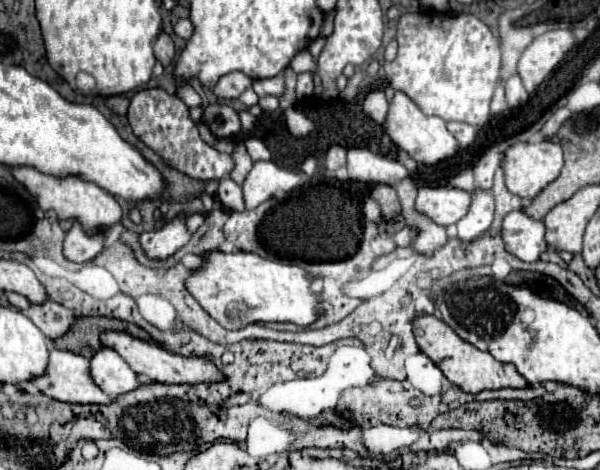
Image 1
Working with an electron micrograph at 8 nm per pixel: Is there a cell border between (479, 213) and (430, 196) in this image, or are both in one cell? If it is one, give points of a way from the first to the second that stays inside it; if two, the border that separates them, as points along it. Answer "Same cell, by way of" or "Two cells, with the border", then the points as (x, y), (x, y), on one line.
Two cells, with the border (453, 228), (470, 210), (471, 192)

